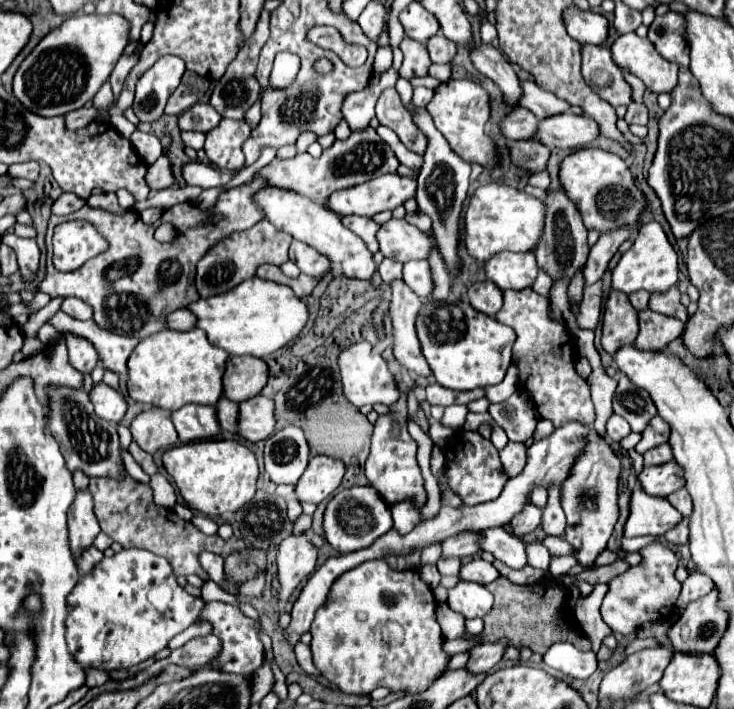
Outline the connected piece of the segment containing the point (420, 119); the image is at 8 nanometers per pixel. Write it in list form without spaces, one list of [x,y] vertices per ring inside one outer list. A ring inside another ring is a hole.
[[[412,102],[406,106],[406,110],[410,112],[412,120],[416,122],[416,126],[424,132],[424,136],[428,138],[428,148],[424,152],[424,164],[422,170],[418,174],[418,190],[416,190],[416,202],[418,208],[428,214],[432,218],[432,236],[434,236],[434,244],[436,250],[440,252],[446,270],[450,272],[450,276],[458,276],[462,270],[462,260],[458,256],[458,246],[460,246],[460,212],[464,206],[464,200],[468,196],[468,176],[470,176],[470,164],[466,164],[464,160],[456,158],[456,154],[452,152],[452,148],[448,146],[446,138],[436,130],[432,116],[428,114],[426,108],[418,108]]]

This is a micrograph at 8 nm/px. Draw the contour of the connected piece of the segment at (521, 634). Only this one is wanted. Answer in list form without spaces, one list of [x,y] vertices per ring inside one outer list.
[[[500,576],[498,580],[490,582],[486,588],[494,594],[494,606],[484,616],[484,620],[486,620],[486,626],[482,632],[484,642],[496,642],[500,638],[508,638],[510,646],[516,646],[516,648],[530,646],[536,654],[546,654],[548,646],[552,646],[556,642],[572,642],[580,650],[590,648],[590,640],[586,636],[576,636],[576,634],[564,630],[564,626],[568,624],[568,616],[564,612],[564,618],[562,618],[562,606],[566,610],[568,590],[562,588],[560,582],[554,580],[552,576],[548,576],[536,584],[528,584],[528,586],[512,584],[510,580]]]

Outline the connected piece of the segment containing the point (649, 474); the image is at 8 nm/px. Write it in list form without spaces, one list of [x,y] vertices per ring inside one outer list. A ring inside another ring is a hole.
[[[666,462],[660,466],[646,466],[638,474],[642,490],[650,496],[668,496],[684,486],[682,468],[676,462]]]

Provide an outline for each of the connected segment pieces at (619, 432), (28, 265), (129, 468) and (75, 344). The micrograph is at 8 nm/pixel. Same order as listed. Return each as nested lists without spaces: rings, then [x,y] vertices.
[[[612,416],[608,420],[608,424],[606,424],[606,430],[608,430],[608,436],[614,442],[620,442],[622,438],[626,438],[630,434],[630,426],[628,426],[628,422],[622,416]]]
[[[6,232],[2,236],[2,242],[8,244],[16,256],[18,256],[18,266],[20,266],[20,274],[24,278],[32,278],[34,272],[38,270],[38,260],[40,260],[40,250],[34,238],[20,238],[14,232]]]
[[[122,450],[122,456],[124,456],[124,464],[126,464],[126,472],[134,478],[134,480],[138,480],[138,482],[144,482],[144,484],[148,484],[148,474],[138,466],[138,462],[132,458],[132,454],[130,452],[126,452],[126,450]]]
[[[66,334],[66,344],[68,344],[68,354],[70,354],[70,364],[80,374],[92,374],[98,362],[98,354],[94,346],[76,334]]]

